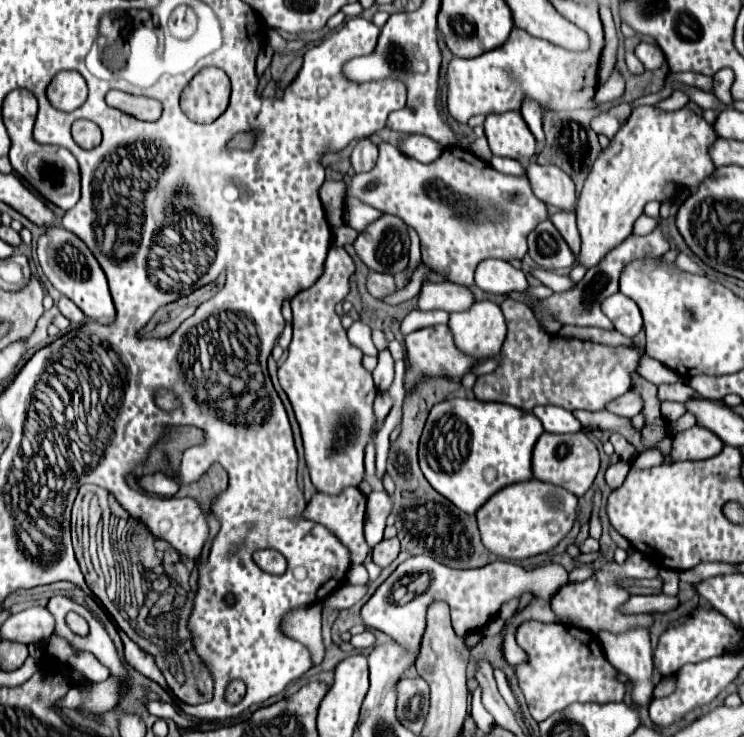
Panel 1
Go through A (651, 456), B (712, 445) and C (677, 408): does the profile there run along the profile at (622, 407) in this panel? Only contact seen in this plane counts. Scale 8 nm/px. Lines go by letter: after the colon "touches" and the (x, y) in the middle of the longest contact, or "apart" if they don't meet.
A: apart
B: apart
C: apart

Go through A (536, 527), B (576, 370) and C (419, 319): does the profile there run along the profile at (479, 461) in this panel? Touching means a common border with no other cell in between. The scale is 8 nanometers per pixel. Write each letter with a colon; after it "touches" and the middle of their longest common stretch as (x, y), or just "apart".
A: touches (499, 490)
B: touches (515, 406)
C: apart

